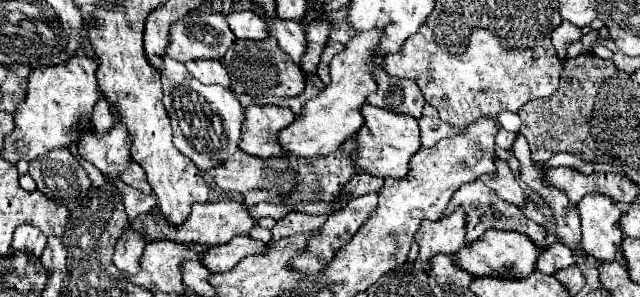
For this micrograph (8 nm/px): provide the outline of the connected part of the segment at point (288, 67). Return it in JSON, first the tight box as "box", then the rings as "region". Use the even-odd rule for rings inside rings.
{"box":[221,36,305,96],"region":[[[267,36],[265,40],[237,40],[237,44],[227,50],[227,54],[221,58],[221,62],[227,66],[227,72],[231,74],[231,90],[235,94],[247,94],[247,96],[299,96],[305,88],[305,76],[299,68],[299,64],[291,62],[283,50],[279,50],[279,44],[273,36]]]}

